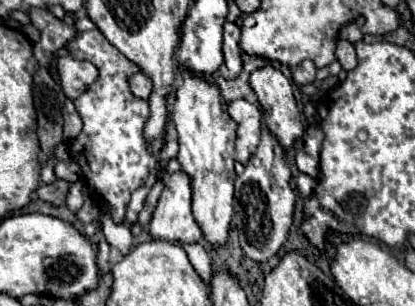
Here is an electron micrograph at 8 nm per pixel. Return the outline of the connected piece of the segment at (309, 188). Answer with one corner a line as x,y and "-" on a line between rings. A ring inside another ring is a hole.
298,174
298,176
296,176
296,184
298,184
298,188
300,188
300,192
302,192
304,196
312,196
312,194
316,192
318,180
312,178
312,176
308,176
308,174

